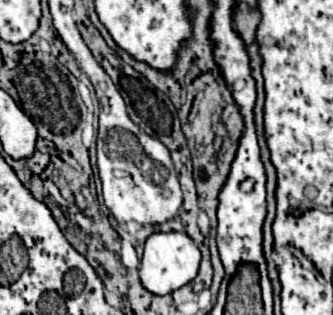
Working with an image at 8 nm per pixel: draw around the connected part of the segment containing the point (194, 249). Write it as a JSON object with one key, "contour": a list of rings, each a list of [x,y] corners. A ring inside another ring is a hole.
{"contour":[[[156,232],[148,236],[144,244],[144,254],[140,260],[140,280],[146,290],[162,296],[194,280],[194,276],[198,274],[198,266],[200,266],[200,250],[186,232]]]}

